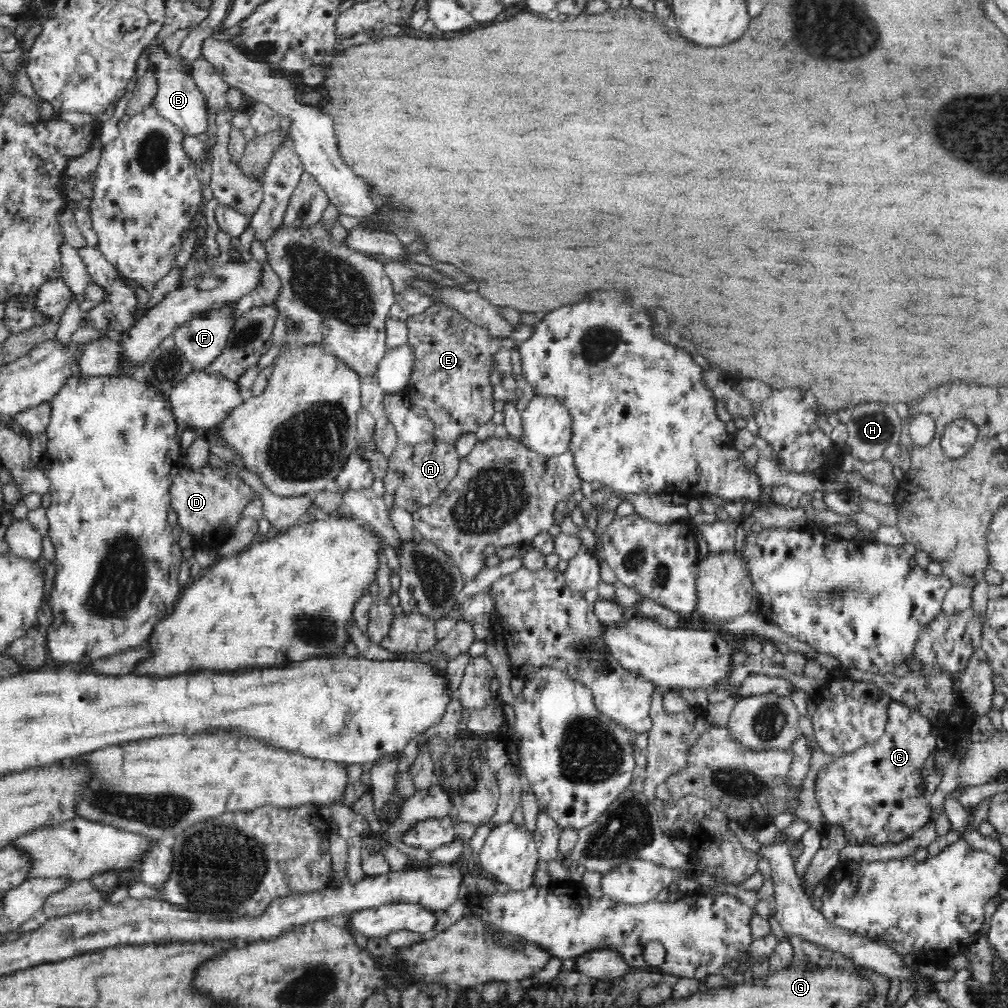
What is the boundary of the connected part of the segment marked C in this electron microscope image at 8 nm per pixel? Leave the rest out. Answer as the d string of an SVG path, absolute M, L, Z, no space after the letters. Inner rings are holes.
M893 700L887 712L889 719L885 732L878 740L868 742L866 746L850 754L835 757L829 765L819 771L815 780L816 802L822 811L822 820L827 824L827 829L840 827L840 831L844 831L847 844L854 846L904 842L908 836L912 836L927 822L931 822L934 816L931 800L924 795L921 768L925 766L925 760L932 754L932 750L939 747L940 741L932 733L930 721L918 711Z

